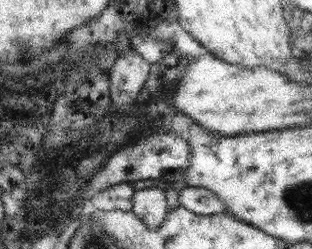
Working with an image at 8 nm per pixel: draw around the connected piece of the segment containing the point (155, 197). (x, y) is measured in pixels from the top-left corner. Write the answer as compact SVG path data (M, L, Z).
M158 187L140 189L133 196L132 211L142 218L149 228L159 228L167 216L165 191Z

